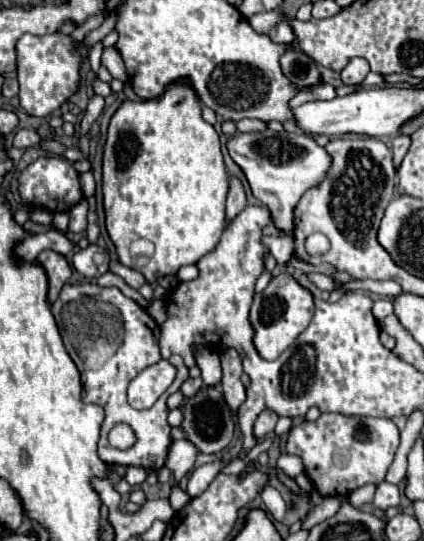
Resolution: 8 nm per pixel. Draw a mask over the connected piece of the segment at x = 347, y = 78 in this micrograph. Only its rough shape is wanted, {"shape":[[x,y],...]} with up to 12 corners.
{"shape":[[352,58],[340,72],[344,84],[360,84],[370,68],[364,58]]}

